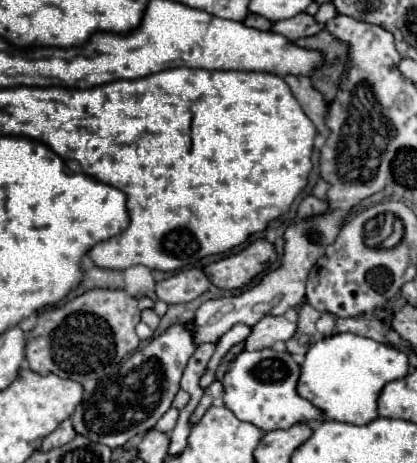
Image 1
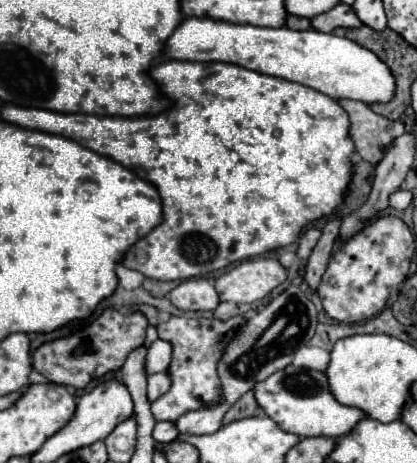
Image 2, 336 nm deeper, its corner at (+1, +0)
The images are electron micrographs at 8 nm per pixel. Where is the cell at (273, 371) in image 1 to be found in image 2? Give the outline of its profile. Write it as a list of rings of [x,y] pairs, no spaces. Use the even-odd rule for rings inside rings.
[[[287,366],[271,374],[267,380],[257,382],[253,386],[253,392],[255,392],[257,404],[281,430],[297,434],[301,438],[305,436],[341,438],[343,434],[351,432],[355,424],[365,416],[359,408],[339,404],[327,388],[325,374],[315,372],[315,370],[297,368],[297,374],[295,374],[295,366]],[[295,376],[297,376],[297,394],[295,394]]]

